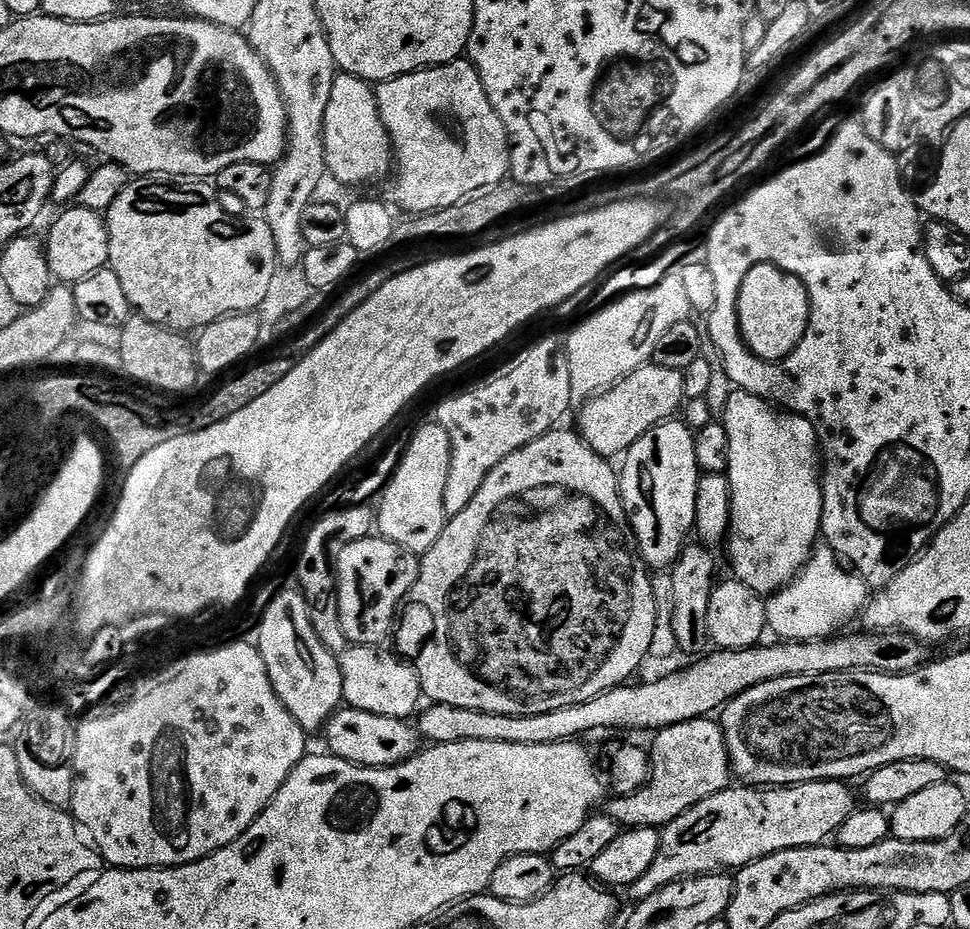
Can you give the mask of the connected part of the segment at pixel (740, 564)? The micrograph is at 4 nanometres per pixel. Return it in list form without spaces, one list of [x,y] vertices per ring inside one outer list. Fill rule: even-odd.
[[[736,390],[733,393],[722,417],[728,435],[726,475],[732,488],[732,527],[726,549],[732,559],[732,568],[736,571],[733,572],[735,579],[755,592],[775,594],[784,585],[792,583],[798,570],[808,563],[822,536],[822,449],[814,426],[805,416],[793,416],[787,411],[777,410],[768,401],[748,392]]]

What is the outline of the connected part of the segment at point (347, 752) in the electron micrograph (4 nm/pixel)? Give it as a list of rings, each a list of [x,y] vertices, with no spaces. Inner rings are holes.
[[[344,706],[334,713],[326,725],[327,751],[361,768],[389,768],[415,756],[421,747],[421,737],[417,729],[410,725],[408,720],[379,716]]]

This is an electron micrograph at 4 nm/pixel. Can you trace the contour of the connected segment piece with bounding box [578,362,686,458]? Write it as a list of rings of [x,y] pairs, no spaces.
[[[647,363],[629,374],[626,379],[615,384],[607,392],[592,397],[580,412],[579,435],[599,456],[605,458],[623,457],[642,434],[654,426],[673,419],[680,407],[685,407],[684,373],[666,370],[654,363]]]

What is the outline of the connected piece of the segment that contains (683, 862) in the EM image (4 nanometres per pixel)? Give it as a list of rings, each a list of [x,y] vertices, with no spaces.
[[[811,780],[805,784],[787,786],[729,786],[723,792],[698,802],[690,810],[674,818],[674,822],[664,825],[660,832],[658,858],[654,858],[654,866],[650,866],[650,870],[646,870],[646,874],[630,886],[633,901],[650,898],[650,894],[662,890],[675,880],[701,874],[716,874],[721,870],[739,870],[745,864],[761,860],[775,852],[823,845],[827,836],[828,839],[835,837],[842,822],[846,822],[846,818],[857,807],[858,801],[852,797],[848,786],[843,780]]]

